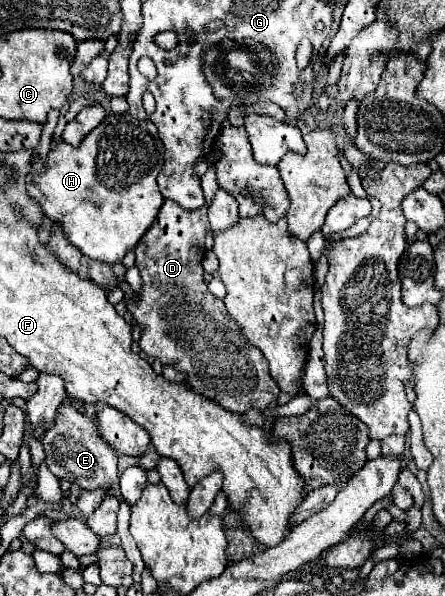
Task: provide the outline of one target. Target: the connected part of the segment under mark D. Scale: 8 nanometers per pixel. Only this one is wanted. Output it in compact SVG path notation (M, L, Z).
M164 200L154 224L134 248L142 288L136 300L124 298L128 312L142 328L140 348L164 366L186 374L186 386L224 410L242 414L248 408L264 410L280 394L268 374L264 354L242 338L240 326L228 316L226 306L204 282L202 258L208 228L206 206L184 210L174 200Z

